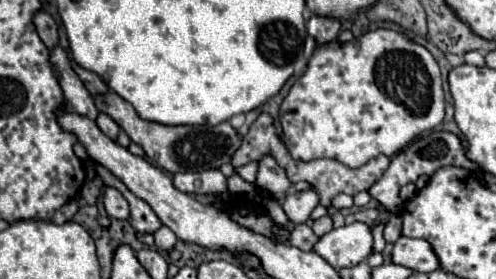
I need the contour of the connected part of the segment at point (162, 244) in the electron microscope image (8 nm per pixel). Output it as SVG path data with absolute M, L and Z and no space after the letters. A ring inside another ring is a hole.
M161 226L153 236L155 236L155 246L159 250L165 250L165 252L169 252L175 246L175 242L177 242L175 234L167 226Z

